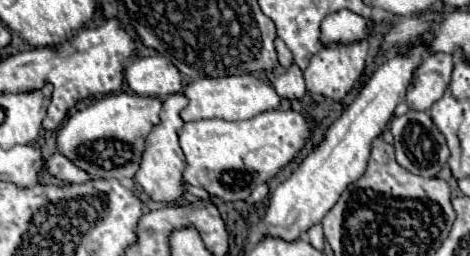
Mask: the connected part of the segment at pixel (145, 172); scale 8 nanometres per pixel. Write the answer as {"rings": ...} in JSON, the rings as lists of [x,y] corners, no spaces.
{"rings":[[[181,93],[169,95],[163,99],[163,107],[159,113],[159,123],[153,125],[145,139],[145,151],[141,155],[139,171],[135,173],[135,181],[151,195],[153,201],[177,201],[183,195],[183,151],[179,151],[177,141],[177,129],[183,125],[183,119],[179,119],[179,111],[187,105],[187,99],[183,99]]]}

